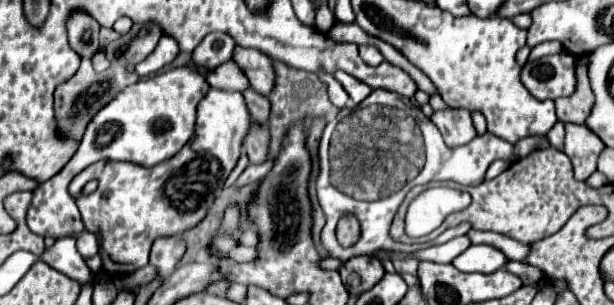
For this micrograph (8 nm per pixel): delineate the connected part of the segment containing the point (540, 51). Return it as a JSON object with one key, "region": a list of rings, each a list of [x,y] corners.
{"region":[[[549,41],[549,43],[541,43],[537,45],[535,49],[531,49],[531,55],[529,59],[537,59],[537,57],[543,57],[543,55],[551,55],[551,53],[559,53],[563,49],[563,45],[559,41]]]}

